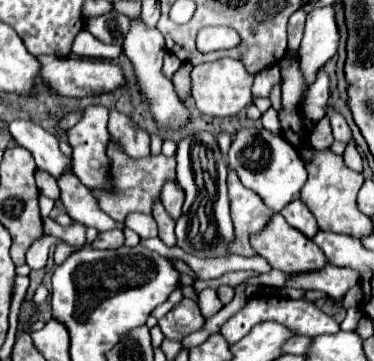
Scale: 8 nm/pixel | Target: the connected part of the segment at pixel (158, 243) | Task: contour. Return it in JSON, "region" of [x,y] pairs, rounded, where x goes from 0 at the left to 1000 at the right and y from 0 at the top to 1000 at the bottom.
{"region":[[[425,657],[377,665],[374,676],[398,693],[417,698],[449,715],[481,717],[529,765],[529,776],[567,776],[594,762],[626,753],[626,748],[684,748],[684,753],[722,753],[722,731],[695,715],[695,709],[674,709],[674,715],[652,715],[652,709],[599,709],[599,715],[535,715],[516,704],[492,698],[476,681],[449,687]]]}

